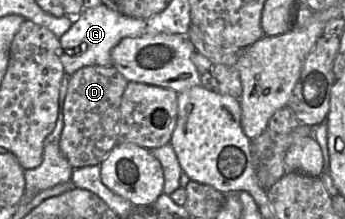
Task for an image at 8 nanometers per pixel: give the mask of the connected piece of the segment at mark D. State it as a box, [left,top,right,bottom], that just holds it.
[59,66,127,169]

